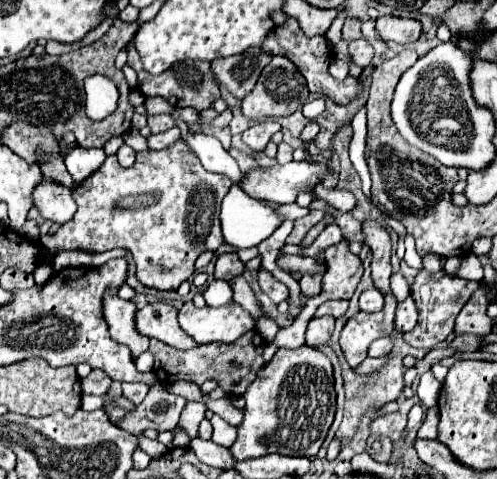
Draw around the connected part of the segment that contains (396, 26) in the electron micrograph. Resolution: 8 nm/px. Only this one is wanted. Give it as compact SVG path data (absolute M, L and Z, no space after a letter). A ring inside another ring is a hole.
M379 17L375 23L375 31L383 41L393 43L413 43L421 37L421 23L415 19L399 19L399 17Z

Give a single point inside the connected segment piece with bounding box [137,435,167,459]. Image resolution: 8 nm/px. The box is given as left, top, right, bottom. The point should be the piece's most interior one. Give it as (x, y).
(154, 448)

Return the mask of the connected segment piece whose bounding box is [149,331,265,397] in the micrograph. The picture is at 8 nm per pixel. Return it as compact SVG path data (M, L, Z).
M249 331L249 333L241 335L241 339L229 343L229 345L225 345L225 343L209 343L209 345L199 345L199 347L189 349L189 351L177 351L177 349L153 339L149 351L155 355L153 373L157 375L157 379L161 383L169 385L173 381L181 381L183 379L183 381L191 381L191 383L201 387L203 381L215 379L215 381L219 381L219 385L231 397L243 395L245 389L249 387L249 383L255 381L259 369L265 365L265 361L263 361L265 341L255 331Z

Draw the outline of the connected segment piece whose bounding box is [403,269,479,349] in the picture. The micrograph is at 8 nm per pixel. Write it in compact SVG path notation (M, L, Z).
M422 269L410 286L410 294L417 305L419 319L417 319L415 329L405 333L403 339L413 347L423 347L423 349L433 349L439 343L443 343L447 339L447 335L453 333L455 319L457 319L461 307L467 303L473 289L477 289L477 287L479 287L477 281L465 281L459 277L447 275L444 270L439 273L429 273Z

